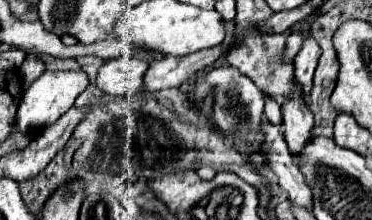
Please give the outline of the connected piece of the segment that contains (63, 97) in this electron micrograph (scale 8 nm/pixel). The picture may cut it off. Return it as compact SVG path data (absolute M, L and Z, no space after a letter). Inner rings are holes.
M44 72L38 80L34 80L22 94L20 108L16 112L16 130L20 134L30 134L34 130L46 128L54 124L68 108L74 106L76 96L88 86L88 78L84 72Z

